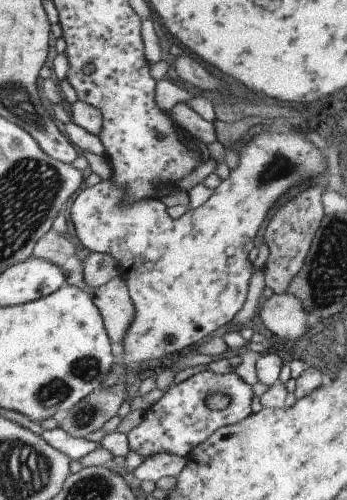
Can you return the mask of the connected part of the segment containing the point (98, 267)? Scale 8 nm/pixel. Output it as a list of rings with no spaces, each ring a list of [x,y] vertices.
[[[90,251],[90,254],[84,258],[82,263],[82,280],[86,285],[82,290],[84,294],[88,294],[88,296],[92,296],[96,287],[103,285],[109,279],[118,275],[118,272],[116,272],[117,262],[114,258],[110,258],[109,254]]]

